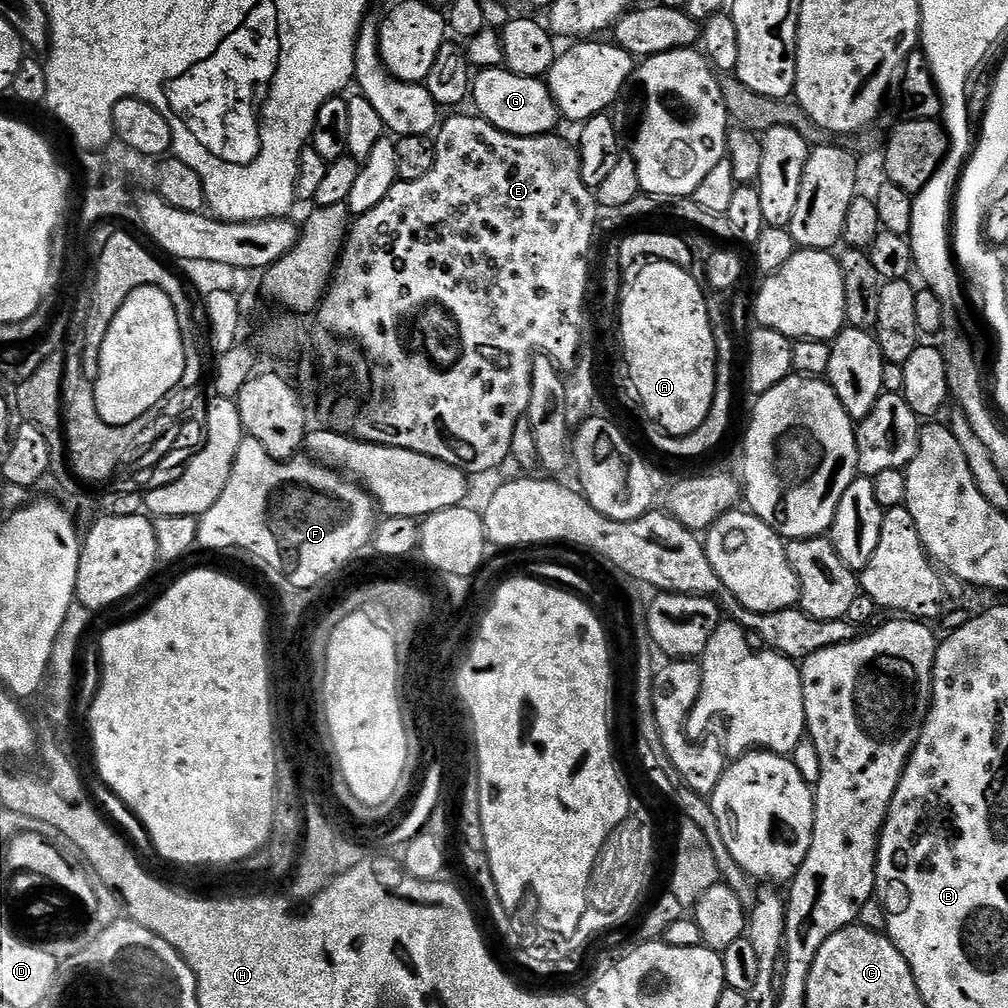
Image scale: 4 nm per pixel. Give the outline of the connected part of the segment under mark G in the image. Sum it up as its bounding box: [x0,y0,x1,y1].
[470,66,562,136]

